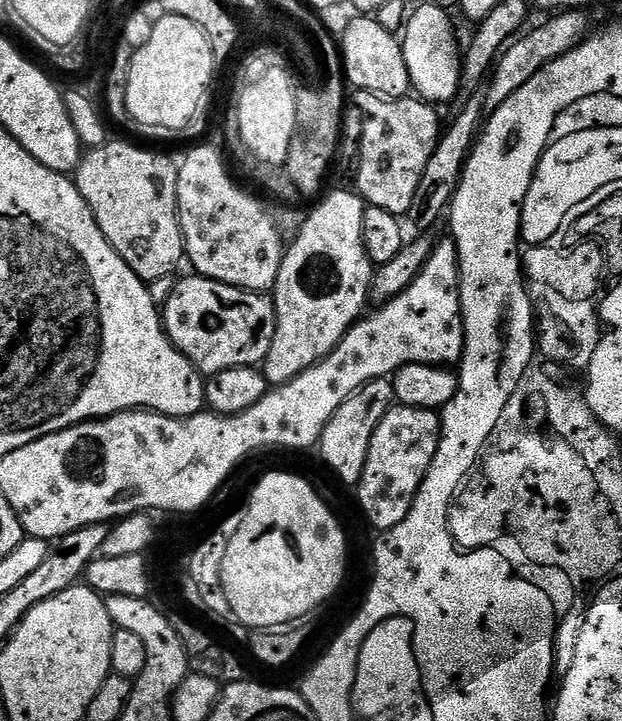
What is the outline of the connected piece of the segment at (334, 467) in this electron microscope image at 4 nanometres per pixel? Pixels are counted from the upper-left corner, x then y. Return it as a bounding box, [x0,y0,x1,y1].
[318,379,396,486]

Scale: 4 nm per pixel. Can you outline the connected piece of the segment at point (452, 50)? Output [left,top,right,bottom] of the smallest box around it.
[402,2,462,106]

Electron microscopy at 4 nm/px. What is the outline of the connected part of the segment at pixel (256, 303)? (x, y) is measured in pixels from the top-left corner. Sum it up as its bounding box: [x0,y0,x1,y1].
[162,274,276,377]

